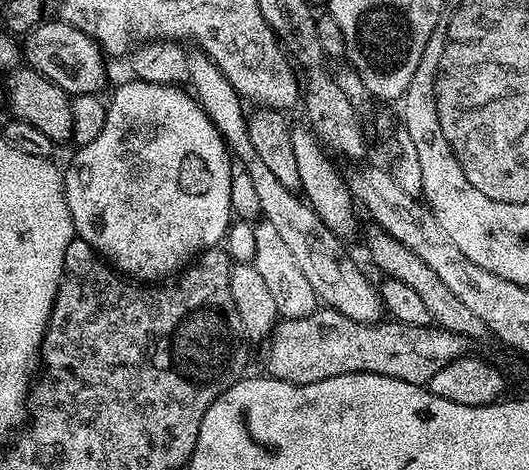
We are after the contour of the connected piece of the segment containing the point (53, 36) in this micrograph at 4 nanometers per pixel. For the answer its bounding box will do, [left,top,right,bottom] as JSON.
[22,19,108,94]

